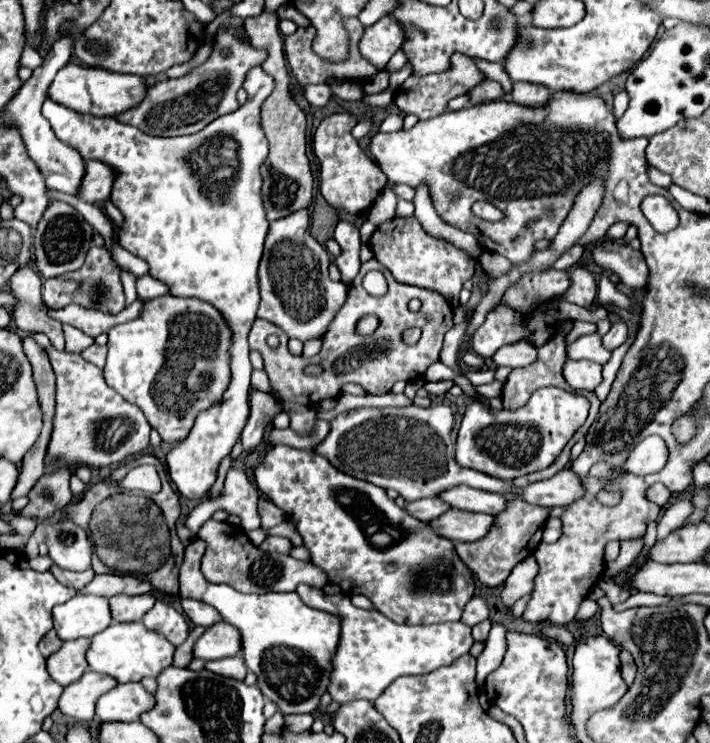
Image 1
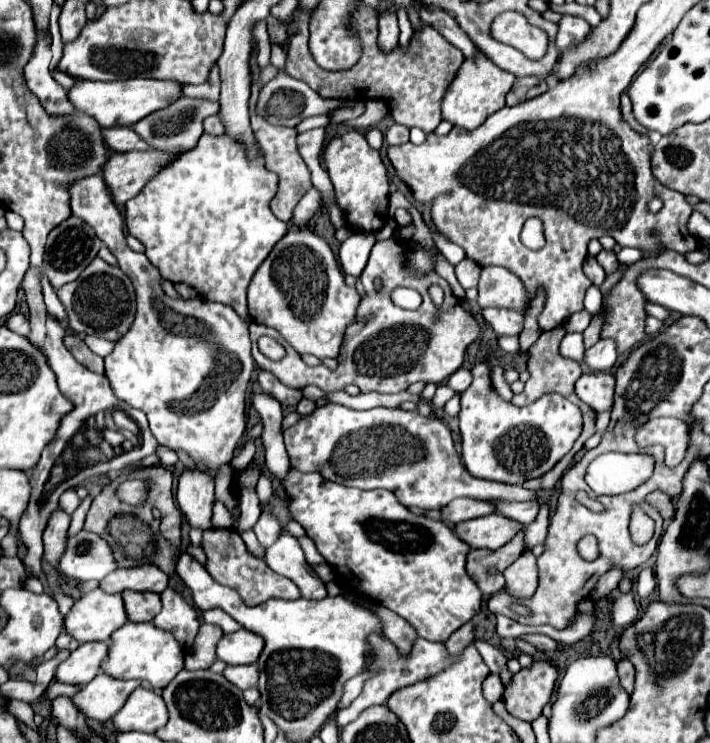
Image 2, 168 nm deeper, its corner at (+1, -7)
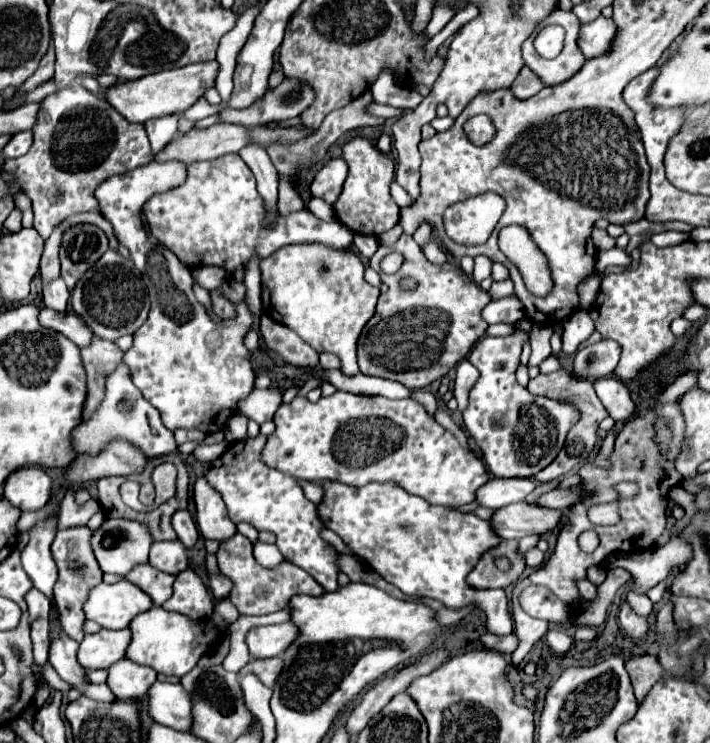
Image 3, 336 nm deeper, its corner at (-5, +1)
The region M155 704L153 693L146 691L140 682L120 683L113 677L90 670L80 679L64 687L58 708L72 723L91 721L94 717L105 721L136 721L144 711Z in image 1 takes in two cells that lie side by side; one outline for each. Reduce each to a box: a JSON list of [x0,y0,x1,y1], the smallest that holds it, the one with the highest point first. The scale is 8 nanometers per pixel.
[[57,670,116,723],[95,682,155,721]]

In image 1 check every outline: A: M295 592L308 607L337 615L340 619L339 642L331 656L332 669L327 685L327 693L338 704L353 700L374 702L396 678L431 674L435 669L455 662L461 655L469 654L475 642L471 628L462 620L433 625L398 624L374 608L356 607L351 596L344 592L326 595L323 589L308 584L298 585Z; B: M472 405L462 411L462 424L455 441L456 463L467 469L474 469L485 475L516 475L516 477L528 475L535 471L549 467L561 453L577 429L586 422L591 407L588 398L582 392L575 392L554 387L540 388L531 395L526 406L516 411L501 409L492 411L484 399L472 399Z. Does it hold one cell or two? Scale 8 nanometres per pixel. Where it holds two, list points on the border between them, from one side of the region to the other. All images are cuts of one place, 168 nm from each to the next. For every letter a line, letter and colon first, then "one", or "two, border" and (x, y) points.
A: one
B: one

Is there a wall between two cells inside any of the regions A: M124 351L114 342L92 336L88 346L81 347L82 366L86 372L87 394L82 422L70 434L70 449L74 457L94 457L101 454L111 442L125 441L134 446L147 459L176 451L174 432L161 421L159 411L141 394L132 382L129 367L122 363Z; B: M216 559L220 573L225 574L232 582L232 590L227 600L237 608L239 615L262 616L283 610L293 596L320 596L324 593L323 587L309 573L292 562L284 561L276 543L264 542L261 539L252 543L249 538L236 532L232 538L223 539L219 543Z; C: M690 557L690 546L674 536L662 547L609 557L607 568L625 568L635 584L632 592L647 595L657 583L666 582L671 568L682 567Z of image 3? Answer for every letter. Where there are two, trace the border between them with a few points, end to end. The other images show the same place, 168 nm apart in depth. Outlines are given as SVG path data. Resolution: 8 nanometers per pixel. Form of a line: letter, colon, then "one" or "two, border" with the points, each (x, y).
A: two, border (121, 363), (105, 377), (103, 394), (97, 407), (84, 417)
B: two, border (252, 543), (252, 556), (263, 566), (272, 567), (283, 561)
C: one

